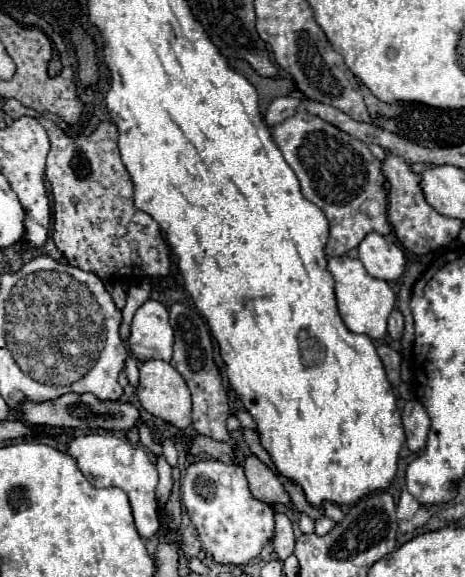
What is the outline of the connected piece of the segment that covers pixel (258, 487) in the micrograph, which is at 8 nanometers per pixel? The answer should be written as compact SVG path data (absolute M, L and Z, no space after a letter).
M255 455L245 459L245 473L249 479L249 489L251 493L255 493L255 497L259 497L259 501L265 501L269 505L275 505L275 503L285 505L289 501L289 493L279 483L275 473L267 469Z

